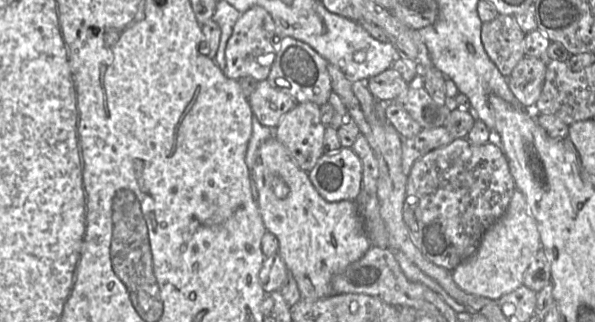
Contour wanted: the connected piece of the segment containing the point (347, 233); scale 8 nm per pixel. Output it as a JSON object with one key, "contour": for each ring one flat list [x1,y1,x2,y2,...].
{"contour":[[277,138,266,140,258,149,253,167,259,192,258,207,268,231,279,240,279,254,294,276,301,298,317,300,333,294,332,278,360,259,372,246,355,200,330,202,313,186,308,172,301,169,289,150]]}

